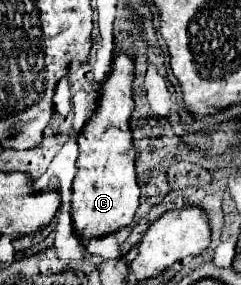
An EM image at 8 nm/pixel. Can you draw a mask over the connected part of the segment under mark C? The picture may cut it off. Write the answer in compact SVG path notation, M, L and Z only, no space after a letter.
M120 53L114 59L112 71L102 85L104 95L100 99L100 109L94 113L94 117L78 135L80 153L76 161L78 173L72 185L70 217L76 235L82 237L84 241L104 237L132 223L132 217L138 209L140 187L136 183L134 147L132 147L132 133L128 125L130 113L134 109L132 71L134 71L134 61L128 55Z

